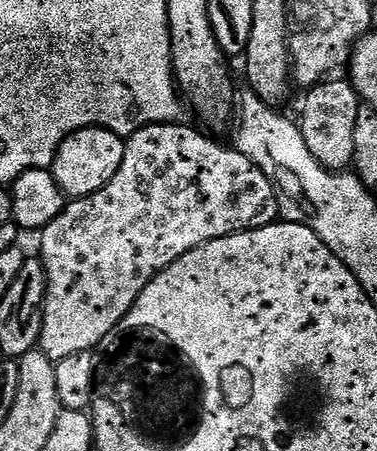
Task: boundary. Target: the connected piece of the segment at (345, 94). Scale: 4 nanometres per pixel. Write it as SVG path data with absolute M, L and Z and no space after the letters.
M325 80L311 87L304 98L304 111L298 117L302 140L318 164L333 172L344 172L352 165L354 156L354 123L361 108L360 96L351 81L332 82Z

